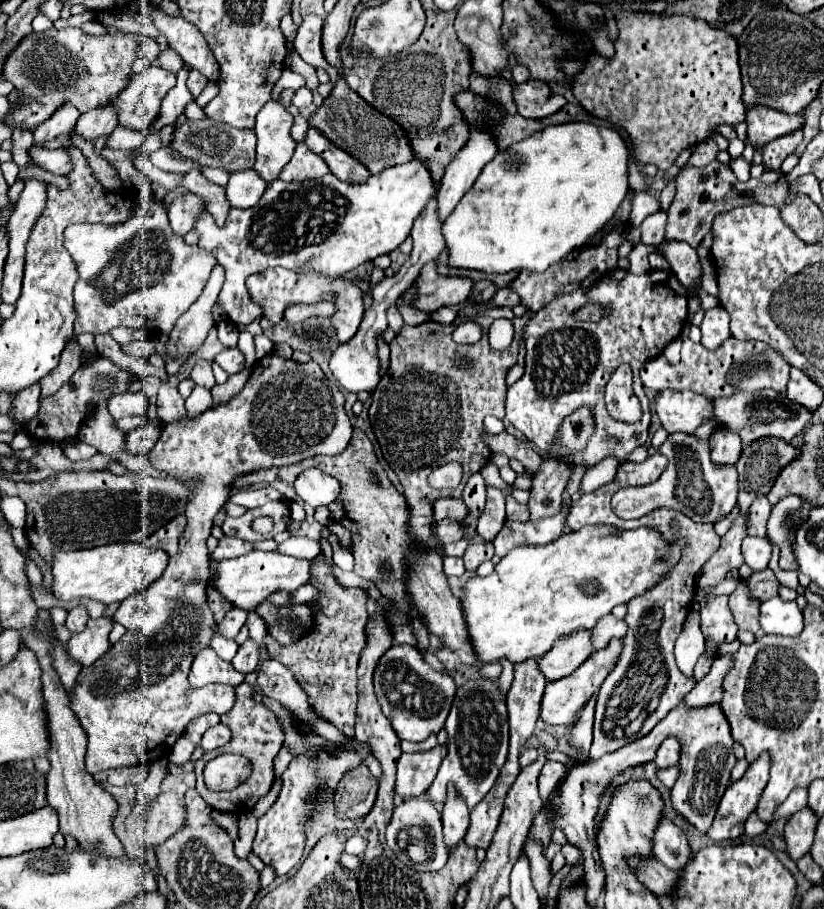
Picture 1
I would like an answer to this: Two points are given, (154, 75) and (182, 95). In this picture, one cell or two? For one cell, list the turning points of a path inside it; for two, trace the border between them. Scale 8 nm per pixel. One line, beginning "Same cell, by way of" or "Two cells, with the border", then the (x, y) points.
Two cells, with the border (143, 132), (158, 118), (161, 100), (175, 86), (176, 75)

